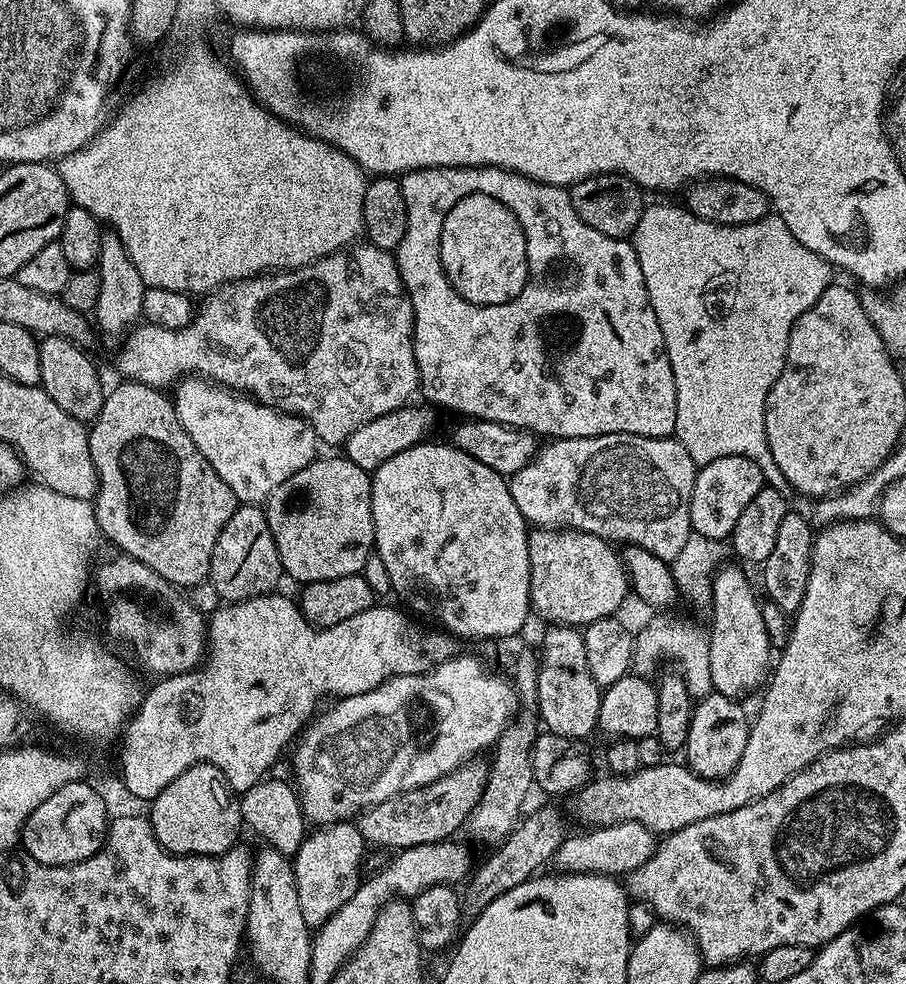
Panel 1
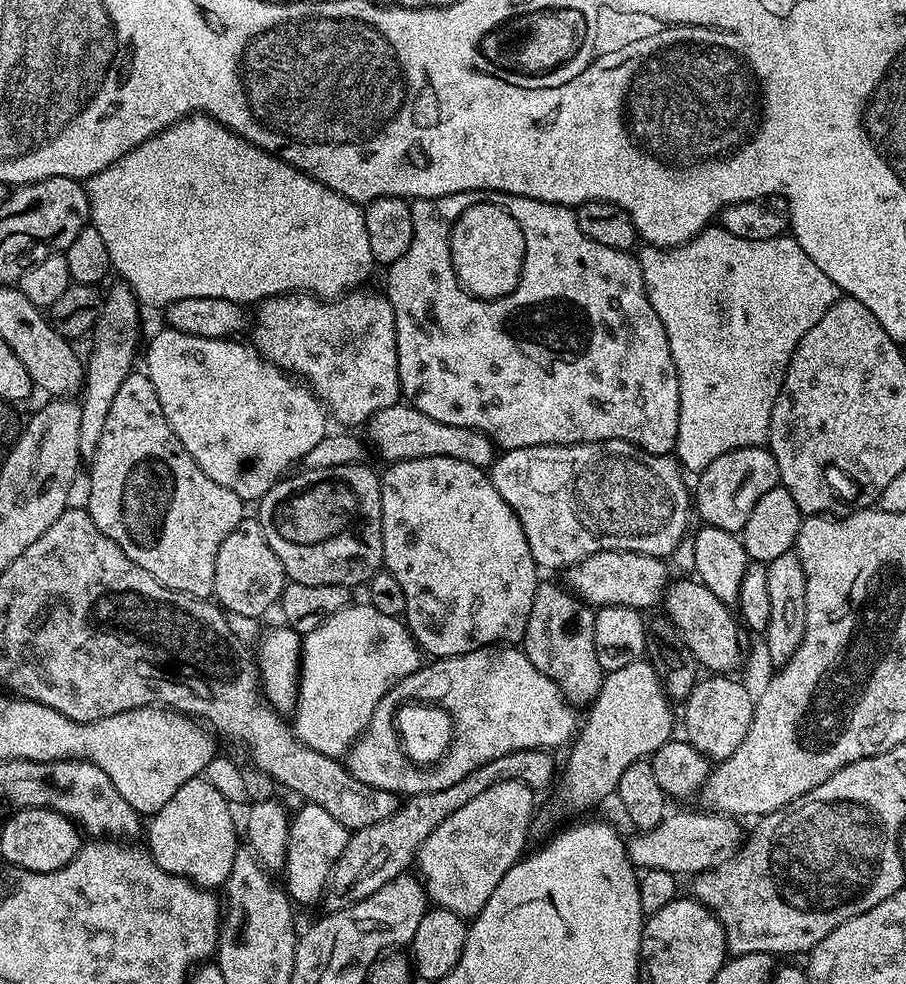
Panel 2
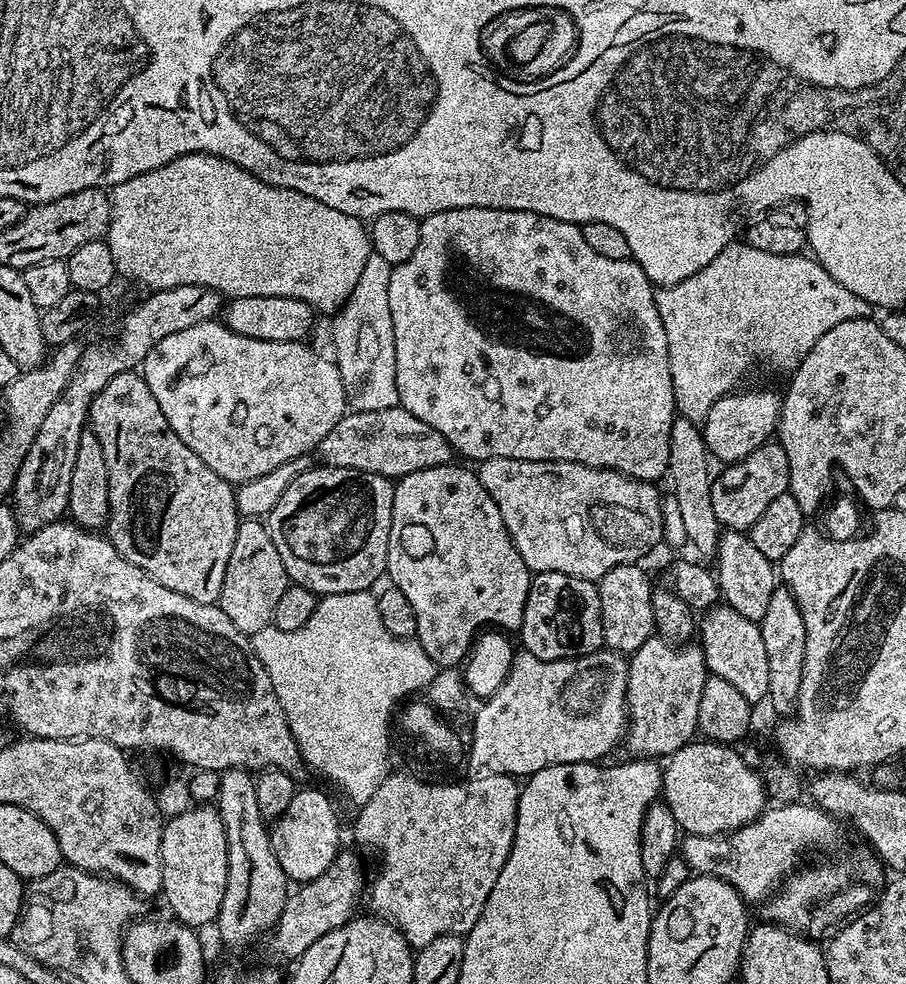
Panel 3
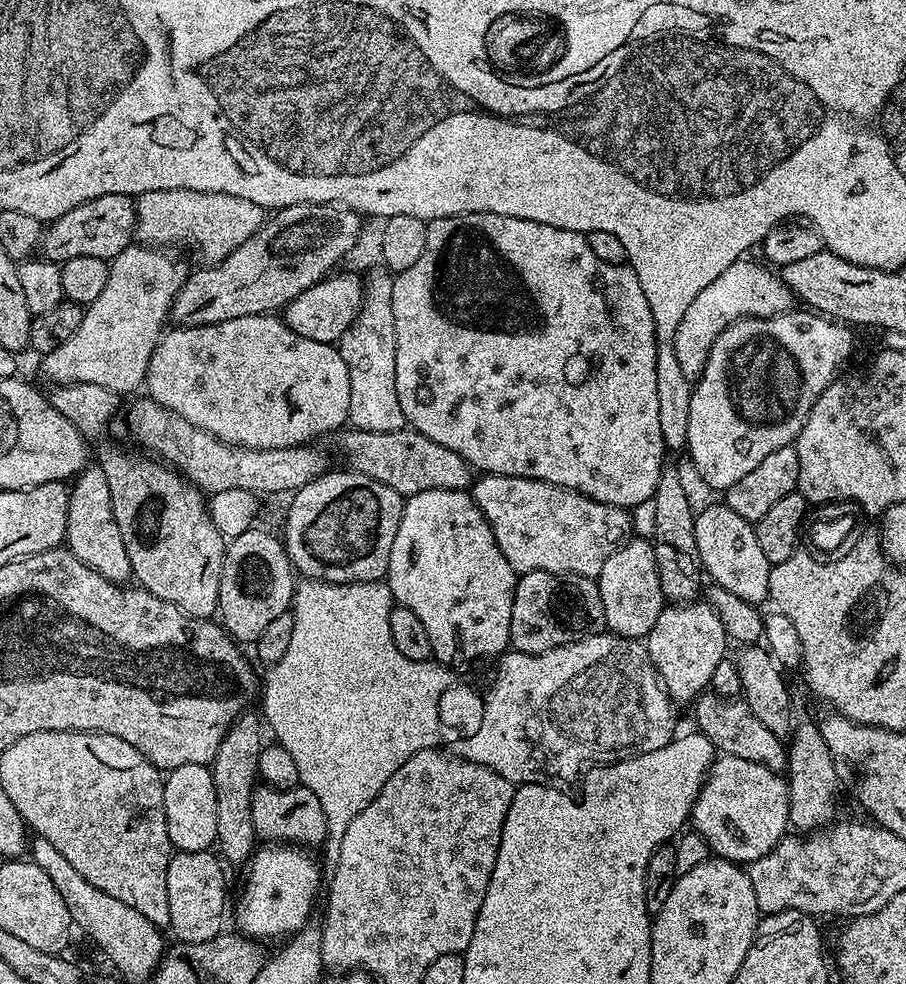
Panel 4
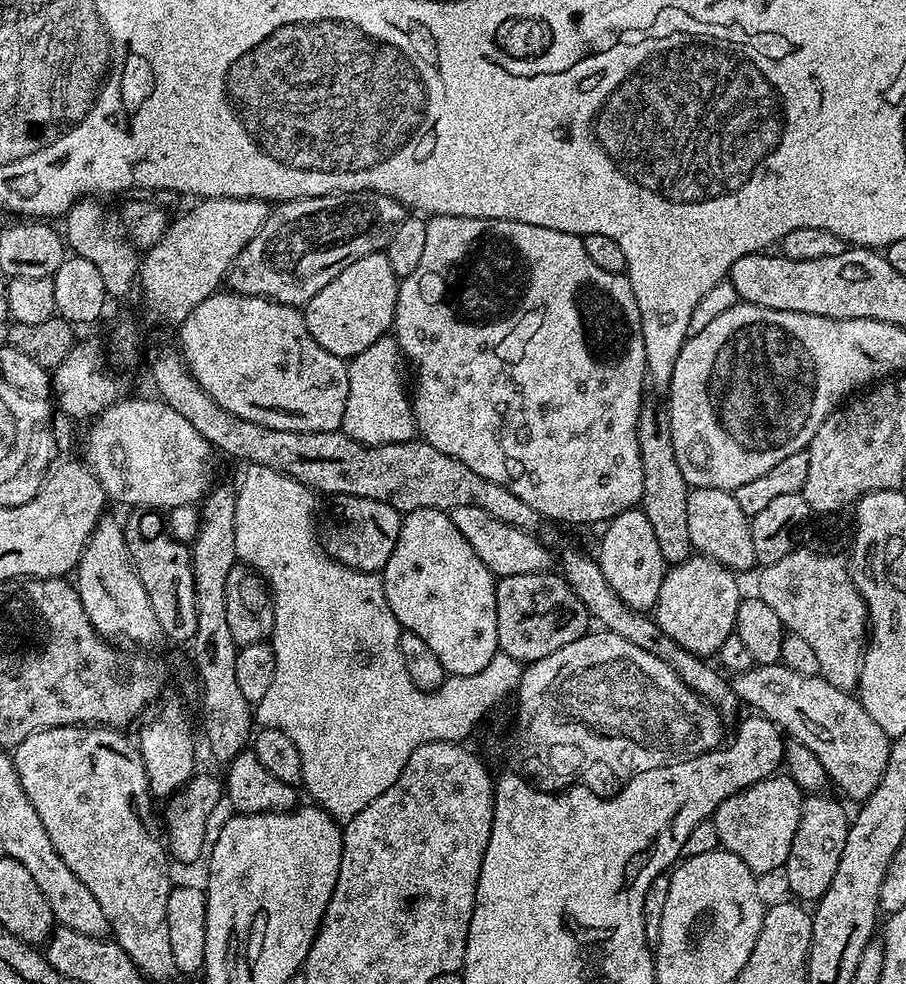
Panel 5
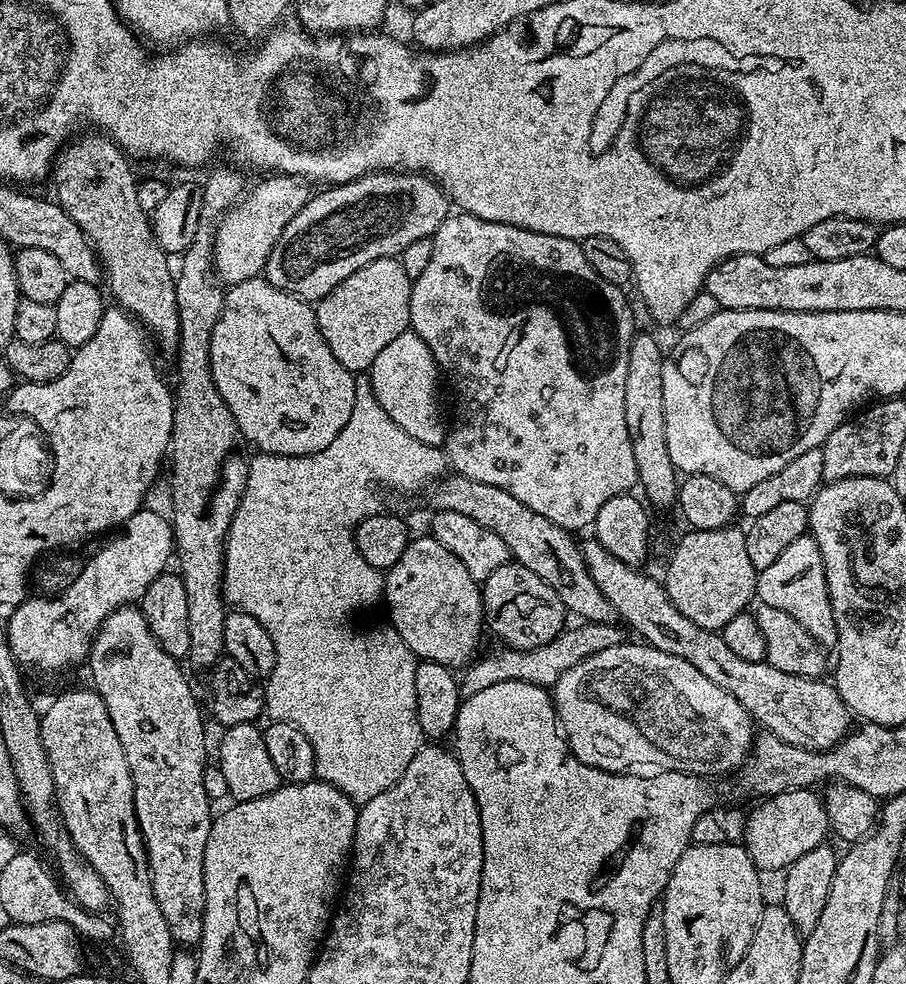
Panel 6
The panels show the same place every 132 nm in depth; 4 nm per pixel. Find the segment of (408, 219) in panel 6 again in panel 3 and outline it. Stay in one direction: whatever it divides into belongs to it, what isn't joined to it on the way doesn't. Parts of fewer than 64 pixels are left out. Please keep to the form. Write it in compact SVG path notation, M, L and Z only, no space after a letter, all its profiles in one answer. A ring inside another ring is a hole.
M174 286L173 288L161 288L147 293L148 296L141 304L136 304L120 320L120 329L113 340L100 340L97 344L85 347L78 358L78 366L58 402L50 406L46 418L42 418L42 426L38 426L38 434L26 454L26 458L20 463L20 469L16 480L12 484L10 504L16 513L16 522L25 533L31 534L44 524L53 524L67 513L68 499L70 498L70 478L74 474L74 457L78 454L78 438L86 430L88 424L88 411L92 405L92 399L118 374L129 370L136 370L143 365L146 354L162 342L162 338L170 334L178 334L178 330L186 330L190 326L198 326L207 320L216 320L222 312L222 297L220 293L206 286Z

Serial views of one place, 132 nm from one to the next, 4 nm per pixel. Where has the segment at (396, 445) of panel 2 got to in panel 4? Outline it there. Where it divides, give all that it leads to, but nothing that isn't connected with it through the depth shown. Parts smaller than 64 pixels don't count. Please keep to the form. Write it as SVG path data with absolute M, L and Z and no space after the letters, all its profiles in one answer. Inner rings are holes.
M151 398L143 399L134 401L128 408L128 428L136 435L137 442L144 447L141 449L175 468L188 483L195 484L205 494L218 490L292 494L297 488L306 486L309 480L329 471L330 464L327 458L311 452L308 444L278 450L237 448L236 445L222 442L206 430L186 422L186 418L174 414L174 410L162 406L158 401Z

